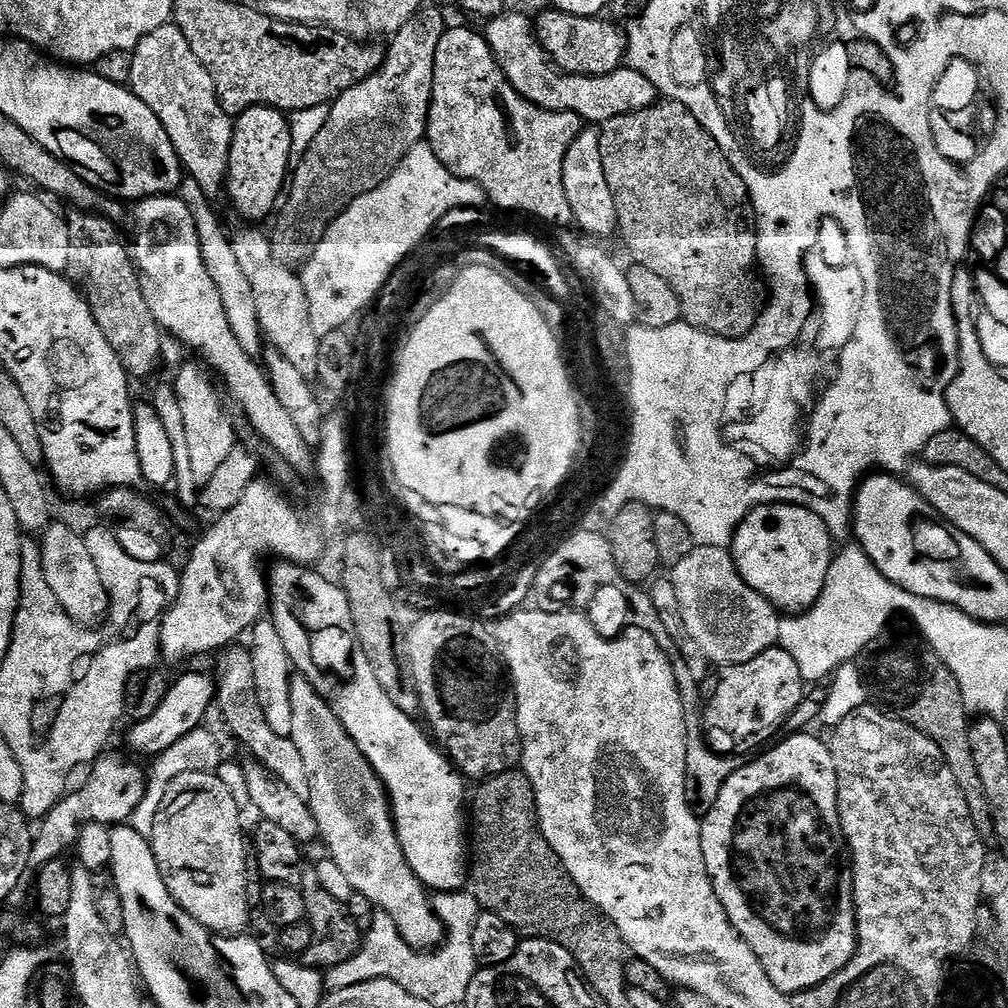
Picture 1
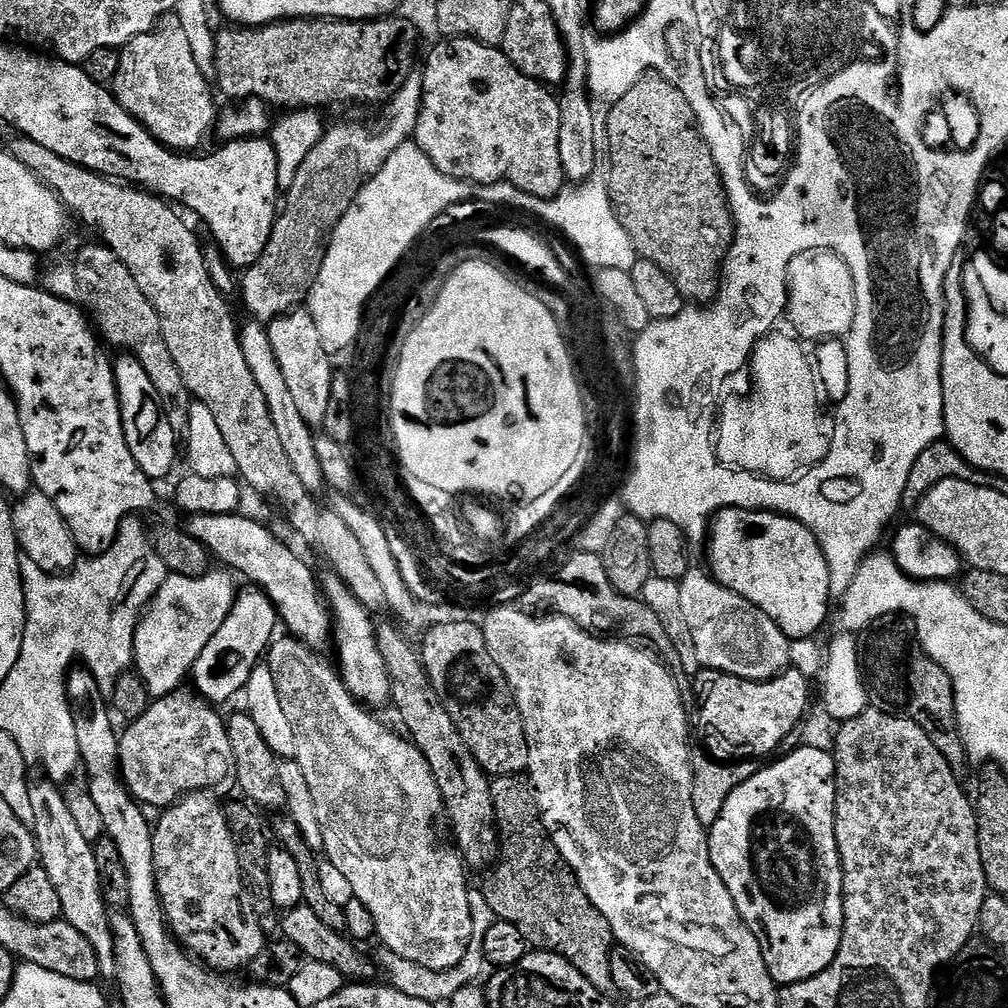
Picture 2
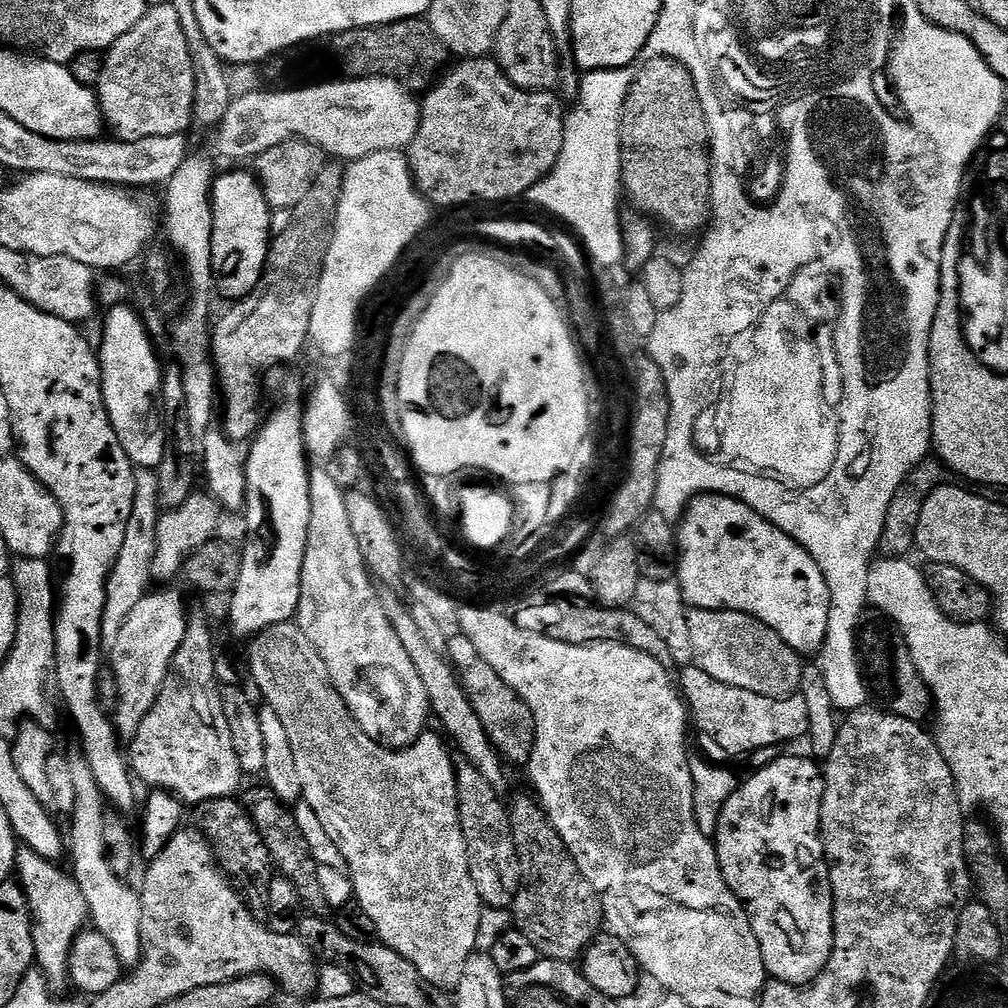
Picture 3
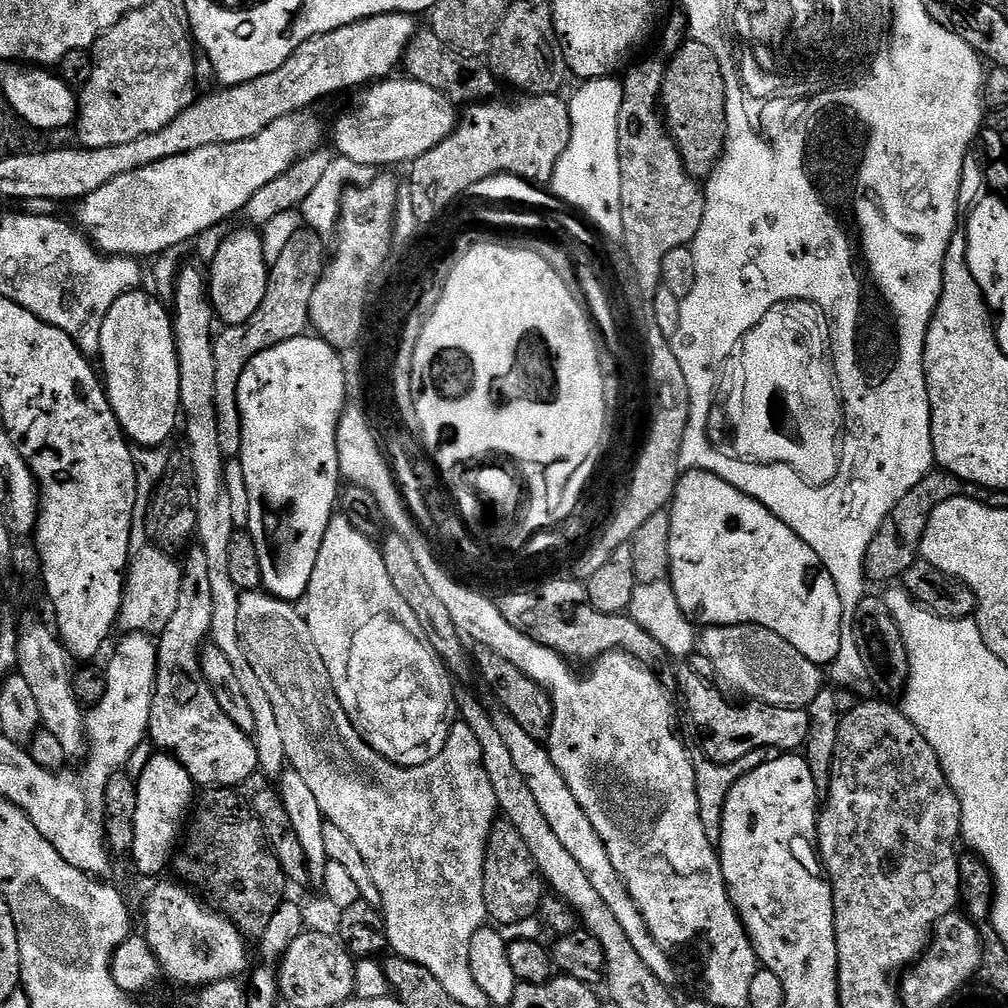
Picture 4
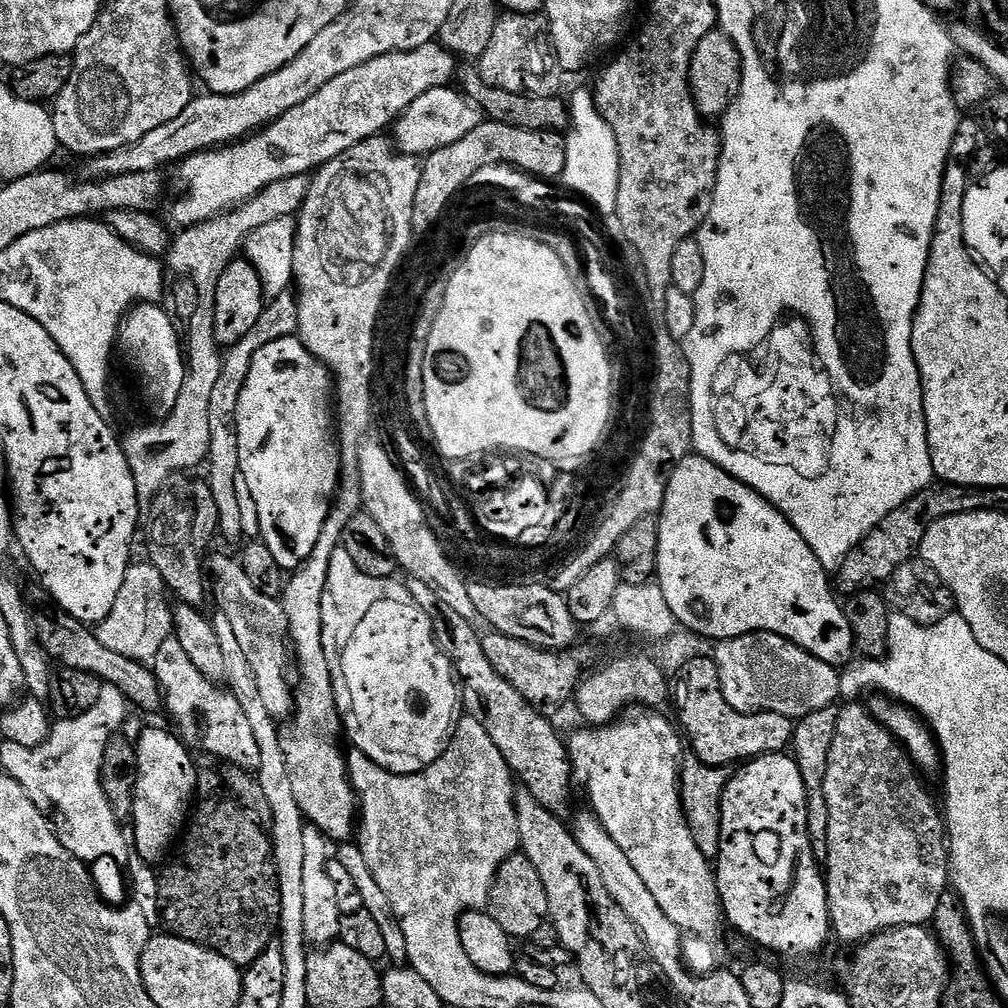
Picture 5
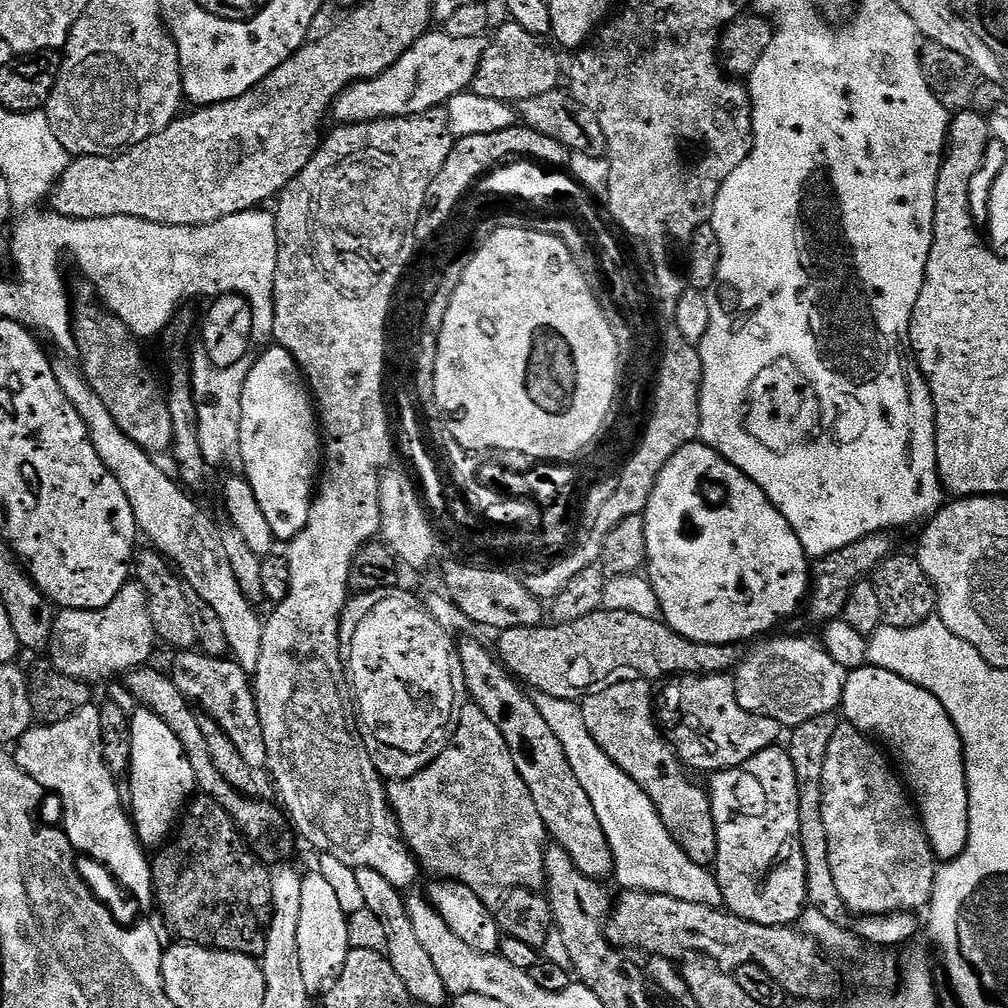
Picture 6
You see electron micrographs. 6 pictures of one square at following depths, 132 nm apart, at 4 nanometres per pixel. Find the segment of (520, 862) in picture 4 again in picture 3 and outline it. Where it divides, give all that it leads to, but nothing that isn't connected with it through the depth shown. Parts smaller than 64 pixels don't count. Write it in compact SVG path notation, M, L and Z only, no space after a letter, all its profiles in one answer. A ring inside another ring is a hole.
M457 759L455 765L460 821L468 843L470 878L474 878L474 886L487 907L511 909L512 899L520 889L520 859L514 846L505 801L500 801L501 793L482 778L468 759Z

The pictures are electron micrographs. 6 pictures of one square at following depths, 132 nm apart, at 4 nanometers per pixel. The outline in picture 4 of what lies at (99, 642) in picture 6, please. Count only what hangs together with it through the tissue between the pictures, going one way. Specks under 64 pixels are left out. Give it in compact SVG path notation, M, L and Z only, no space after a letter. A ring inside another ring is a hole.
M149 546L138 550L131 557L128 571L124 578L124 597L120 607L119 627L125 633L144 632L147 636L153 638L159 637L162 630L166 630L166 625L170 623L170 618L178 606L178 590L182 587L182 564L179 559L176 560L171 551L165 550L159 546Z

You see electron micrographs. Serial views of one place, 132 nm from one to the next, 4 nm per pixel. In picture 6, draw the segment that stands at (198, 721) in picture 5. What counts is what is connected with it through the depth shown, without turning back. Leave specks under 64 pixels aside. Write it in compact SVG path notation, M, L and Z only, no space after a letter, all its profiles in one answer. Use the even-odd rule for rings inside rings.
M180 650L175 653L176 661L170 667L170 675L174 686L182 690L182 694L203 715L212 716L226 734L230 734L230 742L238 746L238 754L246 758L251 768L262 768L267 765L268 751L266 750L266 738L262 734L262 722L258 718L258 706L256 705L256 693L250 674L236 660L223 656L206 656L199 650Z

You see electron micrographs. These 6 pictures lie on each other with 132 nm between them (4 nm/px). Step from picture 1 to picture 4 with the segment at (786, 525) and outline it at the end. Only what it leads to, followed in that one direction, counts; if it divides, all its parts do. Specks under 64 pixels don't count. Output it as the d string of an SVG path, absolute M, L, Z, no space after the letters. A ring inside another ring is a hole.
M697 468L685 471L676 482L670 505L670 583L682 614L704 628L757 624L786 638L798 654L821 666L831 665L846 634L846 613L834 578L820 565L818 554L762 502L738 491L730 482Z

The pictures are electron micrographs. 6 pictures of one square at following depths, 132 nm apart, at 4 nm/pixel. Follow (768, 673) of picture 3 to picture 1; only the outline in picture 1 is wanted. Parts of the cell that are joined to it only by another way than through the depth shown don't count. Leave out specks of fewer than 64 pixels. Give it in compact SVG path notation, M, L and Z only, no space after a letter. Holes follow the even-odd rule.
M697 546L690 558L682 558L682 562L678 562L678 566L671 569L670 579L674 590L678 590L678 606L682 606L682 622L690 638L698 642L702 654L706 654L706 658L713 665L750 662L750 658L758 658L758 654L777 647L780 639L781 613L767 598L758 594L758 590L746 586L746 582L738 574L728 548Z

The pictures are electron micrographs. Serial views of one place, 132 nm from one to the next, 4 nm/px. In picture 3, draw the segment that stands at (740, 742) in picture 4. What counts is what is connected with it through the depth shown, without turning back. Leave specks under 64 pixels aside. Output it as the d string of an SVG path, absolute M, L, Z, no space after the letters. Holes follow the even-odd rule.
M688 666L678 676L678 688L690 713L694 736L700 739L700 748L705 757L713 762L732 762L739 756L751 757L763 748L784 746L787 740L807 737L808 711L806 702L799 694L775 700L738 686L726 686L718 678L710 678L706 670Z

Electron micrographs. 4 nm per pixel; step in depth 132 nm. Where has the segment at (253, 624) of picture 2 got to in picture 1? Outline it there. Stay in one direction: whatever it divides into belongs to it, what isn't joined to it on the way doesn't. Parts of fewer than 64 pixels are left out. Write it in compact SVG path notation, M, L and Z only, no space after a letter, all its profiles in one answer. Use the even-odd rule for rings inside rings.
M188 672L185 676L175 677L169 687L166 698L150 718L135 721L128 732L128 744L136 752L141 752L147 758L160 756L164 750L169 750L180 738L186 737L195 728L205 723L204 715L213 711L216 699L217 681L211 675L203 676L200 672Z

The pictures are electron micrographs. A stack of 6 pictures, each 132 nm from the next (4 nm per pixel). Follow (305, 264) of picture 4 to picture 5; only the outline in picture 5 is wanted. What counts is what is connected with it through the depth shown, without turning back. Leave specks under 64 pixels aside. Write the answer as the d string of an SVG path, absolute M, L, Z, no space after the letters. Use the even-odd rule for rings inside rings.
M291 291L283 292L277 300L268 300L262 310L262 318L254 322L254 330L242 338L242 342L231 345L223 353L224 365L218 374L218 382L210 394L210 450L206 461L208 476L206 483L210 486L210 494L214 494L214 502L218 506L219 535L225 536L230 543L239 545L245 539L242 526L242 512L239 509L237 479L240 476L238 462L238 398L242 398L242 386L246 382L246 374L250 374L250 362L262 346L274 342L283 336L296 336L298 326L298 306L295 295Z

